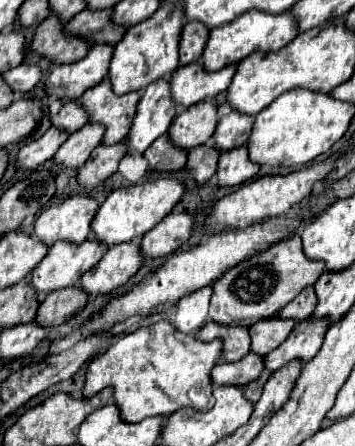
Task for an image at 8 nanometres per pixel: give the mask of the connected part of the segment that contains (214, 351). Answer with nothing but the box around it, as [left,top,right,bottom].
[83,321,221,423]

